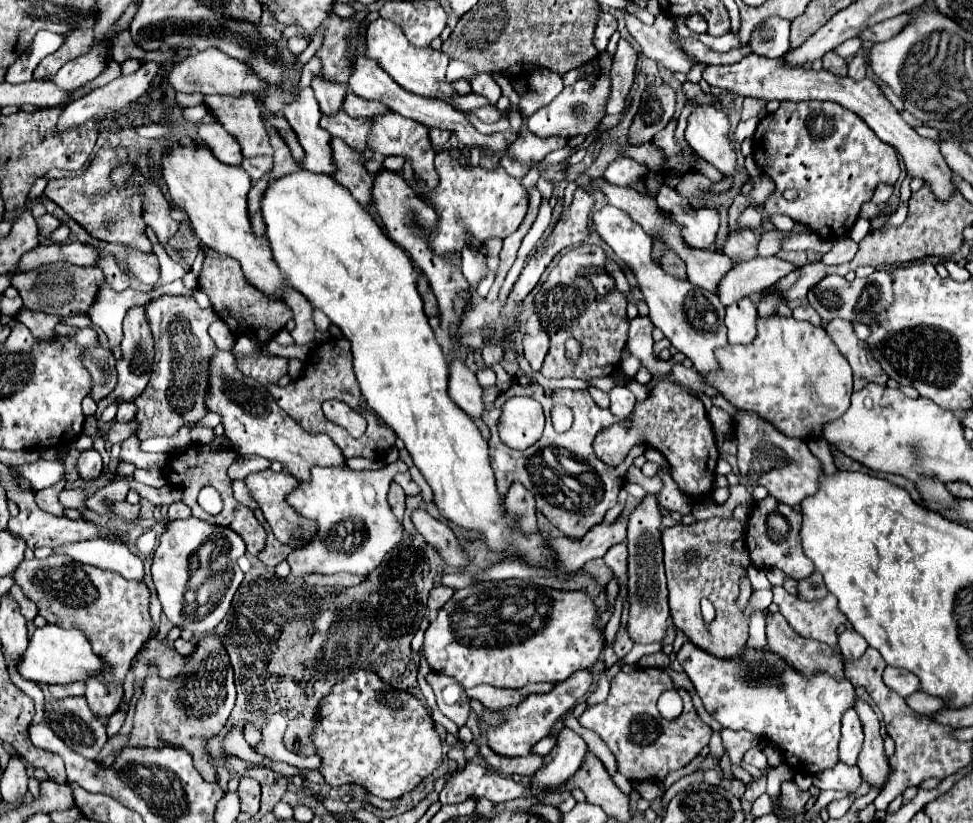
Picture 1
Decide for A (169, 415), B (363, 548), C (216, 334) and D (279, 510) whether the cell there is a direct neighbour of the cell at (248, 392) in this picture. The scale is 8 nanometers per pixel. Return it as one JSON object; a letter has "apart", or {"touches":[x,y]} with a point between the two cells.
{"A":{"touches":[207,379]},"B":{"touches":[322,466]},"C":{"touches":[223,349]},"D":{"touches":[291,474]}}

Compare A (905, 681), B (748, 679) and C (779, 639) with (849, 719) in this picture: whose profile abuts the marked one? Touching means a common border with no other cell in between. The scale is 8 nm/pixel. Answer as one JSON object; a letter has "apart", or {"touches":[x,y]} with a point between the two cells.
{"A":"apart","B":{"touches":[840,731]},"C":"apart"}

